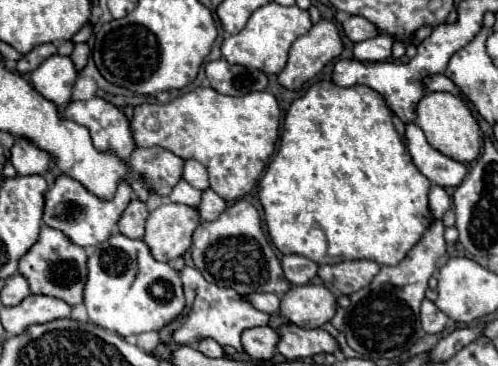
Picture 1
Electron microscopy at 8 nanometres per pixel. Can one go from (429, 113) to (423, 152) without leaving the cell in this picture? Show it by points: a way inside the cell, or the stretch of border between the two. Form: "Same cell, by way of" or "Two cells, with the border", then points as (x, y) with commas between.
Two cells, with the border (416, 121), (417, 125), (424, 131), (426, 140), (436, 150), (446, 154), (446, 156), (450, 156), (450, 158)

